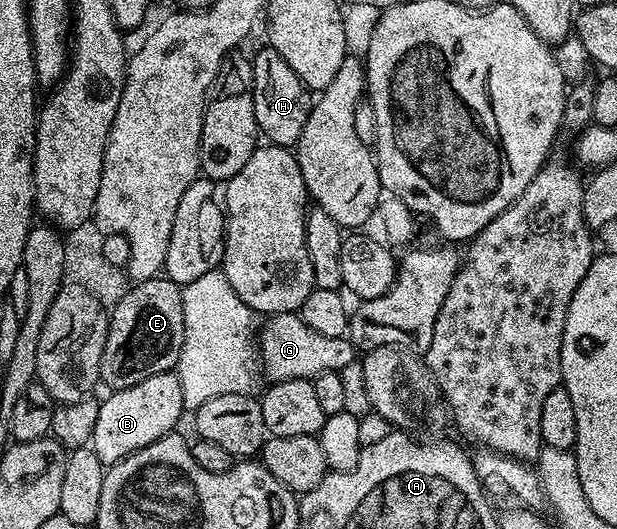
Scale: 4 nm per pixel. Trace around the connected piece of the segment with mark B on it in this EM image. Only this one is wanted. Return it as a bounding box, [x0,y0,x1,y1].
[90,370,186,465]

